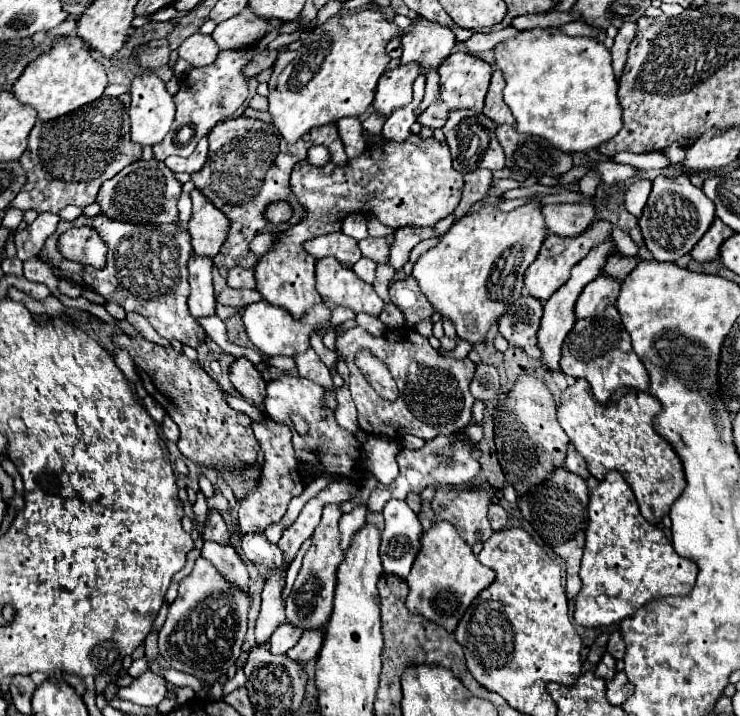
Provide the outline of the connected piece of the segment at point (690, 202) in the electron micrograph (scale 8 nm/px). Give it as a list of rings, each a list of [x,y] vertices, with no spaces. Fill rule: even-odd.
[[[684,174],[676,178],[658,176],[652,184],[654,186],[650,192],[650,200],[640,218],[640,230],[646,248],[654,254],[658,262],[676,262],[680,256],[688,254],[710,228],[714,220],[714,202]]]

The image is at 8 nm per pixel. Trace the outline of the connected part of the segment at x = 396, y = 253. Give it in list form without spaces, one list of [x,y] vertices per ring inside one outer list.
[[[406,226],[406,228],[398,228],[394,232],[394,244],[390,248],[390,264],[400,270],[406,262],[408,262],[408,254],[410,250],[424,238],[432,238],[436,236],[434,228],[422,228],[422,226]]]

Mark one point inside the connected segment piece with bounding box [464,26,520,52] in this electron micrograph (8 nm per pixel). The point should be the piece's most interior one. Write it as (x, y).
(479, 41)

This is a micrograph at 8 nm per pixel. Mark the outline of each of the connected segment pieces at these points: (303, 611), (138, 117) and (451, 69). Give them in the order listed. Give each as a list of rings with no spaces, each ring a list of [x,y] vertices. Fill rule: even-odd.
[[[328,504],[322,512],[322,520],[318,528],[314,530],[312,546],[304,556],[302,568],[298,572],[298,578],[294,582],[292,594],[286,600],[286,622],[306,630],[318,630],[324,628],[332,614],[332,598],[334,598],[334,586],[336,586],[336,568],[344,558],[344,552],[338,548],[338,520],[342,512],[338,504]]]
[[[146,70],[142,76],[136,76],[132,80],[130,96],[132,96],[132,104],[130,104],[128,114],[130,114],[130,124],[132,124],[132,142],[140,146],[160,144],[174,122],[174,100],[168,94],[164,82]]]
[[[456,52],[450,54],[444,62],[442,68],[438,70],[440,74],[440,92],[442,92],[442,102],[440,104],[432,104],[428,106],[420,116],[418,122],[422,126],[430,126],[430,128],[442,128],[442,124],[446,122],[446,116],[450,110],[454,108],[470,108],[474,112],[482,112],[484,106],[484,96],[490,84],[490,76],[492,76],[492,66],[476,56],[470,56],[466,52]]]

